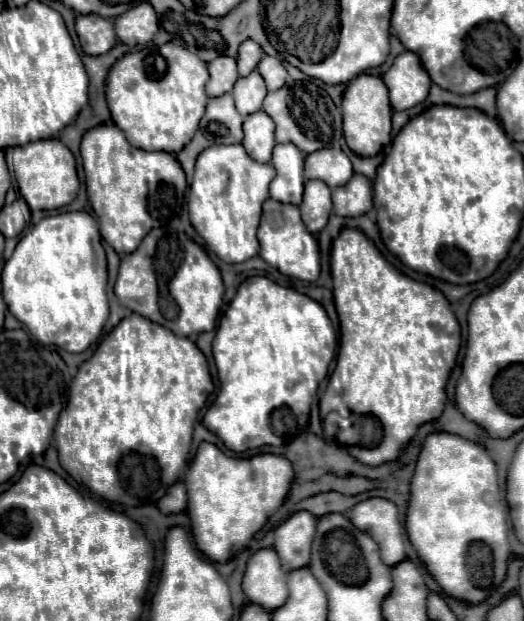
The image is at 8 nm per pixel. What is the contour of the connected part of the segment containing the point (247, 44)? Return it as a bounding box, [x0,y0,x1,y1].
[238,40,264,76]

